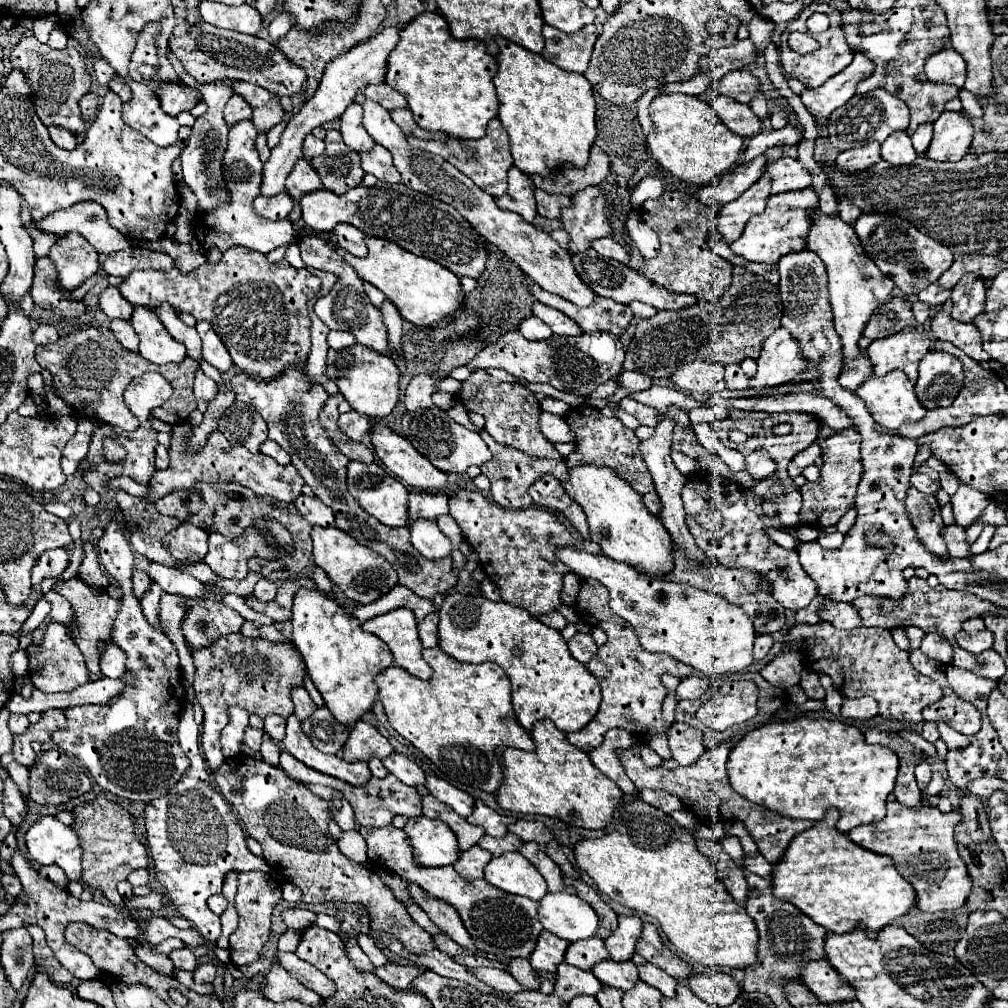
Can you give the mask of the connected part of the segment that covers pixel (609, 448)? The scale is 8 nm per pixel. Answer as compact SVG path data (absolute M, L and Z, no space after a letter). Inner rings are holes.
M589 405L571 407L569 413L565 415L565 421L575 433L575 441L573 441L575 443L575 451L565 459L567 467L573 469L577 465L591 463L591 465L597 465L597 467L613 469L623 481L627 481L641 495L641 501L647 507L647 511L657 517L659 511L661 511L661 501L659 501L659 497L655 493L655 485L653 485L651 473L649 473L649 469L647 469L639 449L637 449L639 447L639 439L635 437L635 433L631 429L625 429L619 419L603 417L597 409L589 407Z

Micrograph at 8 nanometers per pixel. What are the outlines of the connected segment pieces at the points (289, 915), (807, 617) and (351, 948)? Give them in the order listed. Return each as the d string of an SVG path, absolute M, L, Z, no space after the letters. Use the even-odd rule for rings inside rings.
M291 909L291 911L285 911L285 913L283 913L283 921L287 923L289 929L295 929L295 931L303 933L303 931L307 929L307 925L309 925L309 927L313 925L315 915L313 915L311 911L307 911L307 909L303 909L303 911Z
M817 595L805 609L801 609L801 611L797 611L797 615L795 615L795 619L797 619L797 623L817 623L817 621L821 621L819 619L819 615L817 615L817 607L821 605L825 601L825 597L821 597L821 595Z
M353 939L345 945L345 951L347 951L347 957L351 959L351 963L353 963L359 971L373 971L373 963L371 963L369 957L355 945Z

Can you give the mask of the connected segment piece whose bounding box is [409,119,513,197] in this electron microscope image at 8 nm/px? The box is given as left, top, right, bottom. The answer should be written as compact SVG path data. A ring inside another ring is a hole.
M499 119L489 121L487 135L481 139L453 139L449 137L447 141L421 141L417 137L409 137L411 147L419 147L423 151L435 151L441 153L441 157L449 163L453 163L461 173L465 173L479 189L485 193L491 193L493 197L501 197L507 191L507 171L513 165L511 151L509 151L509 137L507 131L503 129Z

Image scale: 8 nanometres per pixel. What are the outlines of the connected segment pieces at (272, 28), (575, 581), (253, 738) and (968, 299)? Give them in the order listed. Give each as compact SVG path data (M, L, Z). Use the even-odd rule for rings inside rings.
M281 13L273 19L273 23L269 25L269 35L273 41L281 39L283 35L287 35L287 31L293 27L293 17L289 17L289 13Z
M565 573L563 575L563 589L561 589L561 601L565 605L575 605L575 599L577 599L577 591L579 591L579 585L581 585L581 579L573 573Z
M247 727L247 729L245 729L243 743L245 743L249 749L253 749L253 751L259 751L259 747L261 747L261 737L263 737L263 731L261 731L261 729Z
M965 275L951 293L953 319L961 323L973 323L973 319L985 309L985 281L975 275Z

